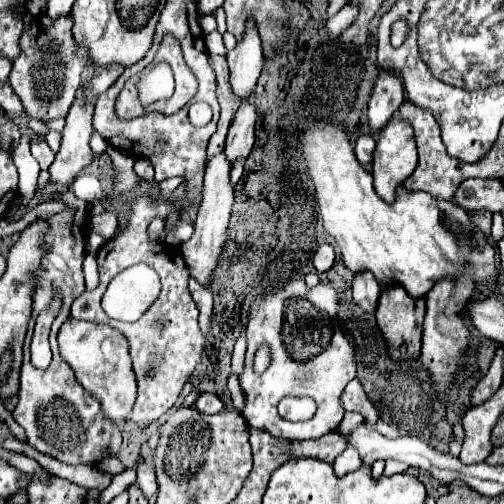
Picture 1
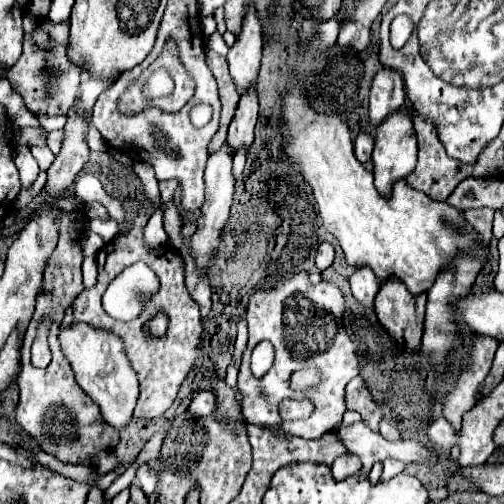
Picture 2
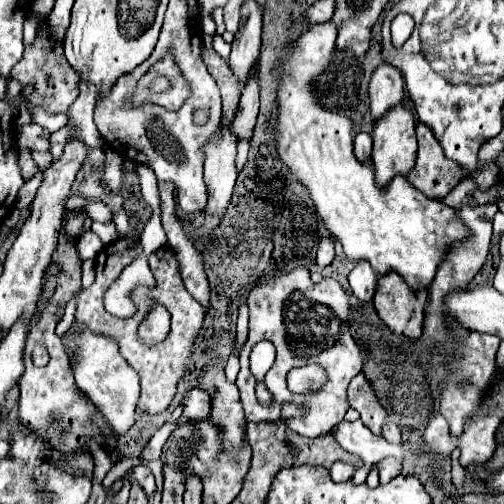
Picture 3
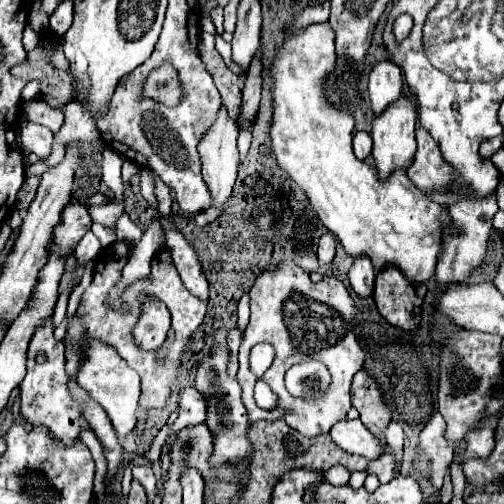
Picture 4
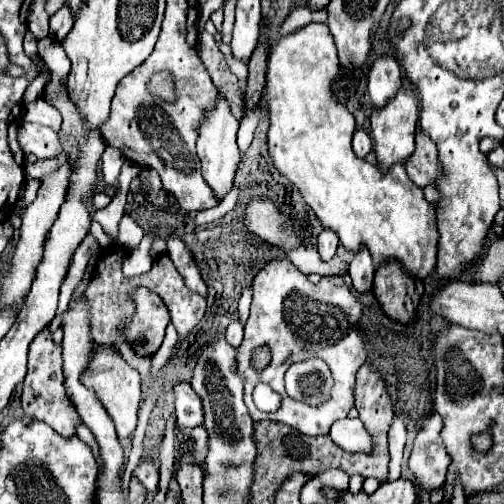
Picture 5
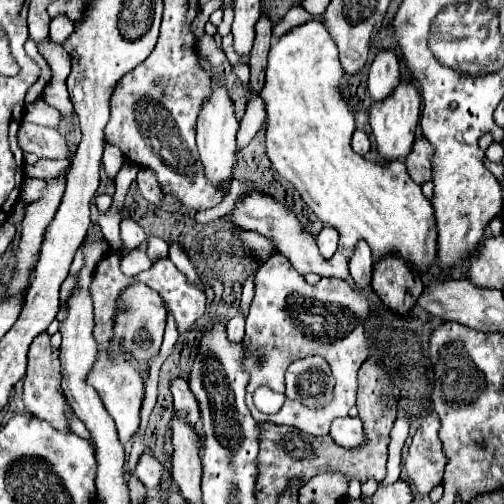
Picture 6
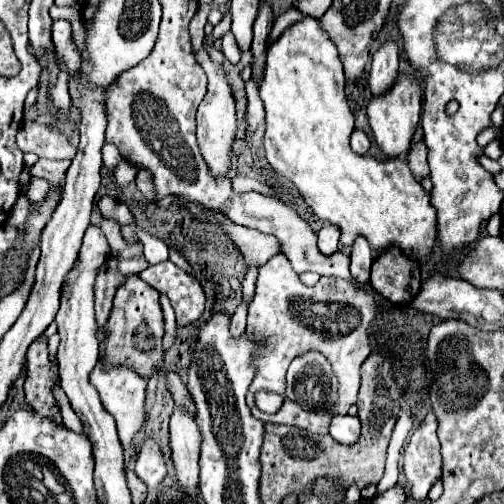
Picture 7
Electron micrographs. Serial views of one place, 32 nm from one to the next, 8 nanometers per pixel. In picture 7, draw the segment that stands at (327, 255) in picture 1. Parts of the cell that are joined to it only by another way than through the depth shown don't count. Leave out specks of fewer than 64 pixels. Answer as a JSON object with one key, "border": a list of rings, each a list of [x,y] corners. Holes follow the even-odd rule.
{"border":[[[324,224],[322,230],[318,232],[318,248],[322,254],[334,254],[338,250],[338,238],[340,238],[340,228],[334,224]]]}

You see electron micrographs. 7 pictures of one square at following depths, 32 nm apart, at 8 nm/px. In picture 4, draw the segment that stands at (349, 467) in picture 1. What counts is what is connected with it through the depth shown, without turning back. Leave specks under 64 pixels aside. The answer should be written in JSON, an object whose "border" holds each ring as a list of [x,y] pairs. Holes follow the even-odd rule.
{"border":[[[334,466],[324,472],[324,482],[332,486],[346,486],[350,480],[350,472],[344,466]]]}

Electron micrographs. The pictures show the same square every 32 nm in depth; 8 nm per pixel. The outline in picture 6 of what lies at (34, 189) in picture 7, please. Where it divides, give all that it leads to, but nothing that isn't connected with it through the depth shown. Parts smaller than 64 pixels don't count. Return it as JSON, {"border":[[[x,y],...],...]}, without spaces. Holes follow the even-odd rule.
{"border":[[[28,178],[28,180],[24,182],[24,188],[22,188],[22,198],[24,198],[28,204],[40,200],[40,196],[42,196],[42,192],[44,192],[44,188],[46,188],[44,184],[46,184],[46,180]]]}

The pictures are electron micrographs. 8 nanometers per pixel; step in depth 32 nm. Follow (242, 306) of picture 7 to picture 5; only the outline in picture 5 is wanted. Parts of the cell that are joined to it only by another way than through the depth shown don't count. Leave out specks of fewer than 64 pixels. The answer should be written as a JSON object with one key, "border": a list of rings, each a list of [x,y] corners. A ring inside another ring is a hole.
{"border":[[[234,318],[226,328],[226,340],[236,348],[236,346],[240,346],[242,338],[244,338],[244,324],[240,318]]]}

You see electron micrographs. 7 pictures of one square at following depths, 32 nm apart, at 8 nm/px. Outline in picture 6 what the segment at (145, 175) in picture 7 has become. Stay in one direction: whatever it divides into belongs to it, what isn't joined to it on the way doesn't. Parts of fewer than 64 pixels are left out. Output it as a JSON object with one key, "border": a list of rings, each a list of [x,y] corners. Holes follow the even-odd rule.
{"border":[[[140,169],[136,181],[143,197],[150,204],[160,206],[164,196],[160,190],[156,174],[150,169]]]}

